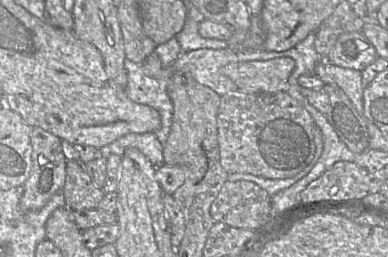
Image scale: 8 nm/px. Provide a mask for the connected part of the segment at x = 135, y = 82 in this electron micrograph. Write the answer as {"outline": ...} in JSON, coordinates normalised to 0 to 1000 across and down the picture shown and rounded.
{"outline":[[[325,226],[320,261],[330,315],[322,362],[343,397],[381,409],[407,432],[415,463],[412,498],[397,514],[407,545],[423,564],[446,463],[446,405],[430,362],[430,296],[387,304],[369,280],[366,249]]]}

